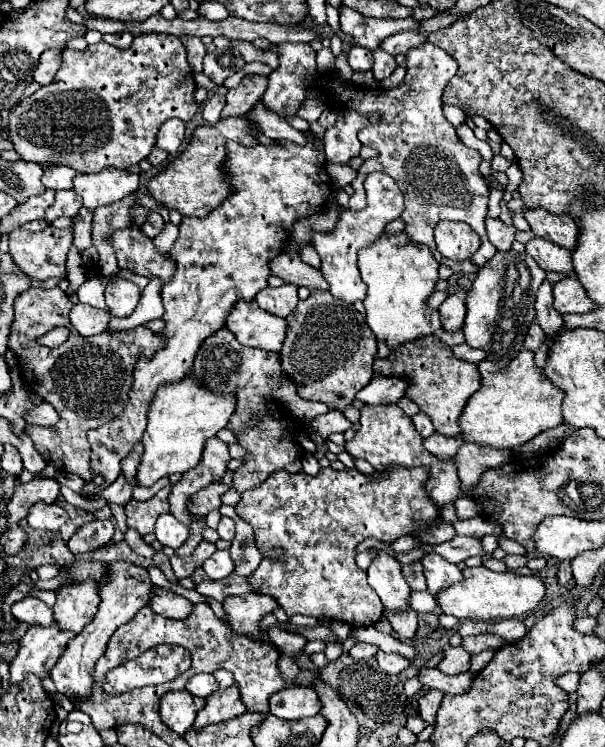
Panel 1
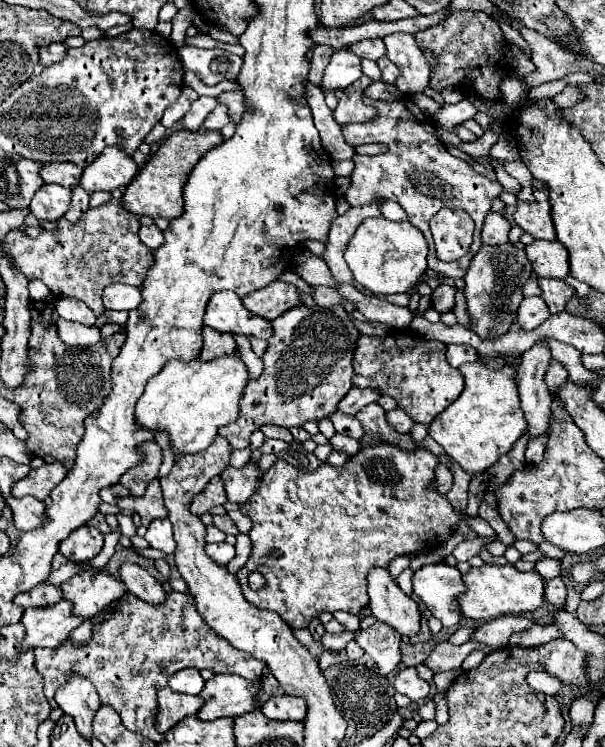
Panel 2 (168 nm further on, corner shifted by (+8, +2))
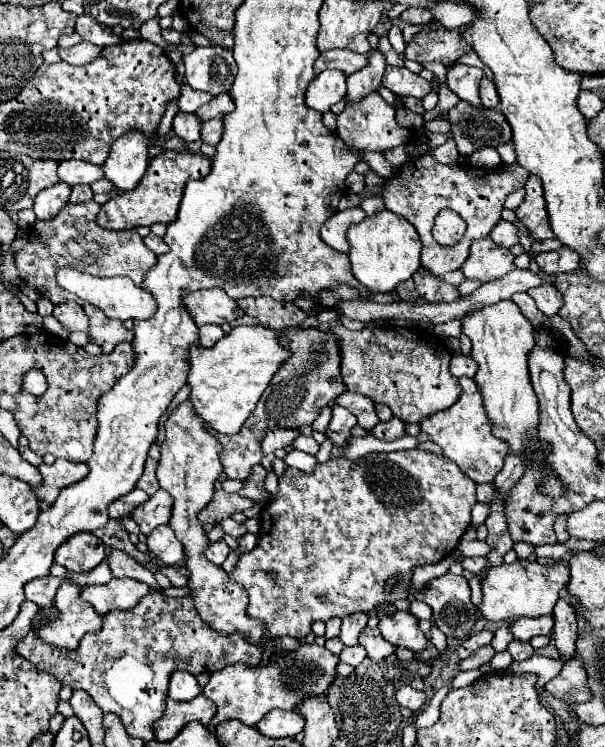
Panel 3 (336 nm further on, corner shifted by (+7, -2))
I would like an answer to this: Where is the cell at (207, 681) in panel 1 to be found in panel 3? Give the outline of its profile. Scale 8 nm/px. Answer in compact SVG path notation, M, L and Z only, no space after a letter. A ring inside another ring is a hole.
M173 672L171 682L169 682L169 696L173 700L185 702L185 700L193 700L195 696L201 694L201 686L197 682L197 678L189 672Z

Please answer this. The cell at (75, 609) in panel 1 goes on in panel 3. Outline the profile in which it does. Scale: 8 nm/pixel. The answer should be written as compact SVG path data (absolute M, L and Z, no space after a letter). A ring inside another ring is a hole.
M113 578L107 584L87 584L81 588L81 598L89 602L99 614L107 614L115 608L129 610L153 588L129 578Z

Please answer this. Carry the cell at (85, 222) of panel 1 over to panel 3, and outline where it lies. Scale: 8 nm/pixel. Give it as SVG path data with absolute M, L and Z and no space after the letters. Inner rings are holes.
M75 186L71 188L71 204L79 204L79 202L85 202L85 200L91 200L93 198L93 192L89 186Z

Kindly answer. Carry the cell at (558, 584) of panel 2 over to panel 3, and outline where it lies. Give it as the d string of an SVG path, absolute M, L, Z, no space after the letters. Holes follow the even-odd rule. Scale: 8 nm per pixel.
M559 598L555 604L555 628L553 628L553 638L555 638L555 648L563 654L563 658L569 658L575 650L577 642L577 620L575 620L575 610L569 606L565 598Z

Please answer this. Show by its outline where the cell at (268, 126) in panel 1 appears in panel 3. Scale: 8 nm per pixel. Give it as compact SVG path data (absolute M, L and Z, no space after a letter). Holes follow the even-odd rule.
M217 94L211 102L207 102L197 110L197 116L205 122L211 118L223 118L231 110L233 110L233 100L229 98L229 94Z

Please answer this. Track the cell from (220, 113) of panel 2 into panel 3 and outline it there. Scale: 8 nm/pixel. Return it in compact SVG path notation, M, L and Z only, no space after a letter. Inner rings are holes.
M219 118L205 122L201 126L201 140L207 144L217 144L221 140L221 130L223 130L223 122Z

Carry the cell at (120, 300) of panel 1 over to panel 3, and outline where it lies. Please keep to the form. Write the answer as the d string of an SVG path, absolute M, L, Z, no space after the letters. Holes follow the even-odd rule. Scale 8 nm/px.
M63 266L57 270L57 282L61 288L65 288L71 294L77 294L77 298L87 300L91 304L95 304L97 308L101 308L109 318L117 318L117 320L137 320L137 318L151 318L155 314L155 300L153 296L149 296L149 292L141 290L139 286L135 286L129 278L95 278L89 274L80 272L71 266Z

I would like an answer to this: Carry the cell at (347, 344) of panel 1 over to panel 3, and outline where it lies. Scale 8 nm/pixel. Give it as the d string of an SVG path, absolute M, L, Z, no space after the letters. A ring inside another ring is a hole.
M301 328L297 332L285 330L281 336L281 344L287 350L291 350L291 356L281 364L271 384L265 388L265 394L261 396L253 414L245 420L241 432L233 436L217 434L217 440L223 444L221 450L223 470L233 480L247 478L251 474L251 468L261 462L261 440L269 428L311 426L313 420L319 416L321 408L331 406L333 398L345 392L345 384L341 378L341 346L331 330L327 332L321 332L319 328Z

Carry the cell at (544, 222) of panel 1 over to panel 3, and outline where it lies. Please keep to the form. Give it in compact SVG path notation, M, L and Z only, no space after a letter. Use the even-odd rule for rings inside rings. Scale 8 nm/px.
M529 176L525 184L527 196L523 204L515 210L517 220L531 232L531 236L537 242L543 242L547 238L555 238L551 226L549 226L549 216L545 208L545 198L543 198L543 184L537 176Z

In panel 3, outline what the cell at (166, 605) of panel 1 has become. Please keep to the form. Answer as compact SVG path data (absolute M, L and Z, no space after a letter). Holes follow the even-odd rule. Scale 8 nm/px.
M111 550L109 554L109 566L111 566L111 572L115 578L133 578L133 580L139 580L139 582L145 582L149 584L153 590L161 590L155 576L145 568L141 566L139 562L135 562L131 556L127 556L125 552L121 550Z

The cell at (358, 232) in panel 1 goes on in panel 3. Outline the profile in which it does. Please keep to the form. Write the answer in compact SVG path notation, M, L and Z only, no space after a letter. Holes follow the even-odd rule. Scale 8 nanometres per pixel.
M349 208L343 212L337 212L335 216L331 216L323 226L321 226L321 238L335 248L337 252L349 252L349 242L345 238L349 226L359 224L361 220L365 220L365 212L361 208Z

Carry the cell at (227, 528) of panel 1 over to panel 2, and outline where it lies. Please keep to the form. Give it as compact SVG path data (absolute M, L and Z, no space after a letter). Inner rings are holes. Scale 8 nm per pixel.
M214 516L214 526L216 528L220 528L222 532L226 532L226 534L238 534L238 528L236 528L236 524L230 520L230 516Z

